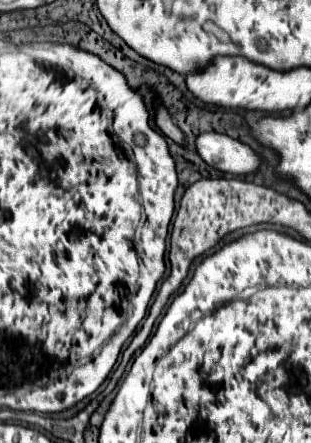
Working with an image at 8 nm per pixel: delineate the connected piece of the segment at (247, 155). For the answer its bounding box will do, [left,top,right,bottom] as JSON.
[196,133,262,175]

